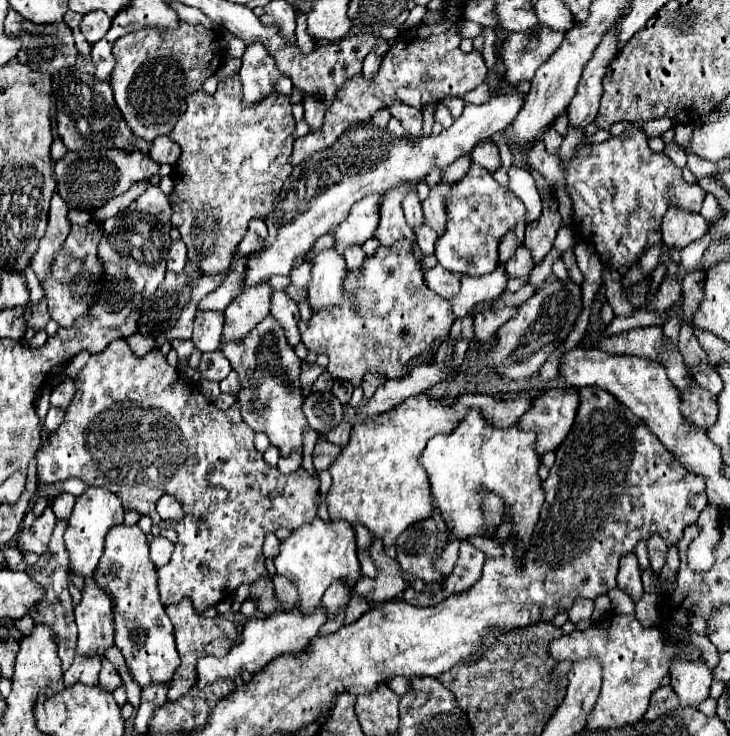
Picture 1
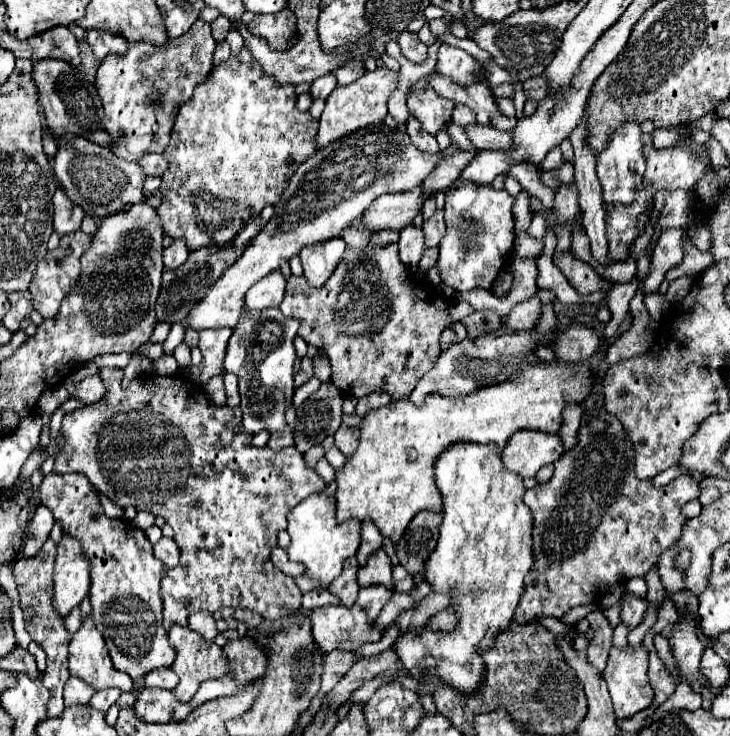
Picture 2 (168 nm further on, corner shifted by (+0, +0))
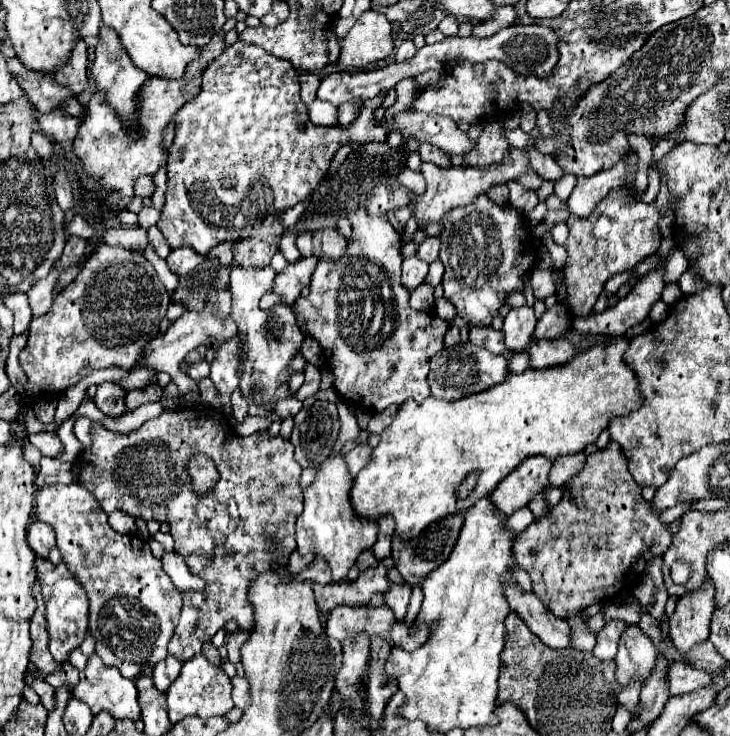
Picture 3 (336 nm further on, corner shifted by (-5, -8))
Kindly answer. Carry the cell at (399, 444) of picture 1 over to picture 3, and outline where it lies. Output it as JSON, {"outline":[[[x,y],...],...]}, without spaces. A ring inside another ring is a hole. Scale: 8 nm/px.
{"outline":[[[615,337],[609,343],[593,345],[581,351],[569,365],[549,367],[549,369],[527,369],[523,373],[509,373],[507,379],[483,393],[463,397],[457,401],[443,401],[427,397],[423,403],[407,401],[399,407],[395,421],[381,433],[379,445],[373,449],[369,463],[353,481],[351,505],[355,513],[363,519],[377,521],[379,517],[391,513],[397,527],[395,533],[401,539],[417,537],[433,521],[447,515],[463,513],[477,499],[495,491],[499,481],[507,477],[525,457],[545,455],[555,459],[559,455],[573,455],[583,451],[589,443],[595,443],[599,433],[607,427],[611,417],[621,413],[631,413],[639,409],[641,397],[637,391],[637,381],[631,369],[623,361],[627,349],[625,337]],[[479,469],[479,481],[467,499],[457,499],[455,485],[463,481],[471,471]]]}

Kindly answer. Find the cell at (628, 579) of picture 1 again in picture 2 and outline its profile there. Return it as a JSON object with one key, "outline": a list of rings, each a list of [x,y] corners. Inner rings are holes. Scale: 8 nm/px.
{"outline":[[[626,595],[624,601],[622,601],[622,623],[628,627],[628,629],[634,629],[638,627],[642,621],[644,621],[644,611],[648,609],[646,601],[644,599],[638,599],[634,595]]]}

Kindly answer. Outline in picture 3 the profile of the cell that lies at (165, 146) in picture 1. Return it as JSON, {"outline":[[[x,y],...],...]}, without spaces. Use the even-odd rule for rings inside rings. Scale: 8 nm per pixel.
{"outline":[[[143,175],[143,177],[139,177],[139,181],[135,181],[135,193],[137,193],[137,195],[141,195],[141,197],[151,197],[153,191],[155,191],[153,177]]]}

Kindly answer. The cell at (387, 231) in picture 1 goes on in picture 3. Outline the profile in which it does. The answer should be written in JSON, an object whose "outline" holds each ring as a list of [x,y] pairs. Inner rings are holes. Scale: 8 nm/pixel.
{"outline":[[[487,121],[485,123],[485,127],[479,135],[481,139],[479,139],[477,147],[463,157],[469,167],[475,167],[475,165],[487,167],[491,163],[497,163],[505,157],[507,149],[511,149],[509,143],[505,141],[505,137],[501,135],[500,123],[500,121]]]}

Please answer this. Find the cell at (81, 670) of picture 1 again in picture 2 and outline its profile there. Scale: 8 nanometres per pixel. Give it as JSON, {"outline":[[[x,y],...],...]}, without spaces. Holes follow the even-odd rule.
{"outline":[[[70,677],[70,681],[66,683],[66,689],[64,689],[64,705],[66,707],[88,705],[92,695],[94,695],[94,689],[90,689],[90,685],[86,685],[84,681],[78,681],[76,677]]]}

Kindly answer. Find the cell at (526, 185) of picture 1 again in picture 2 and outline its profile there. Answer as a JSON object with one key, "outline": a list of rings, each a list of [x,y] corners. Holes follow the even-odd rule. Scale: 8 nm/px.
{"outline":[[[522,233],[522,235],[516,237],[514,247],[516,247],[516,255],[518,257],[530,257],[530,259],[536,259],[538,261],[538,257],[542,255],[544,243],[540,239],[532,239],[526,233]]]}

